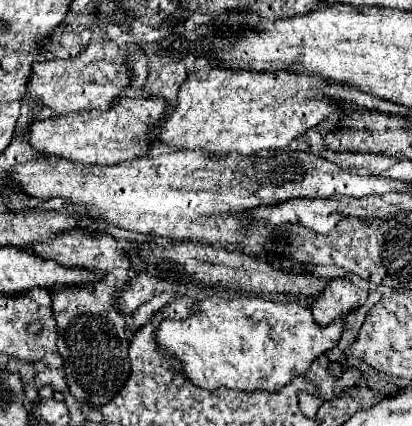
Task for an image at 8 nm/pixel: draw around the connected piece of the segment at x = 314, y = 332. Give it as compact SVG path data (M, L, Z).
M207 297L199 303L195 303L193 317L185 321L163 321L157 327L157 343L161 349L169 351L175 359L181 361L181 371L203 389L217 391L219 387L237 389L245 393L253 391L269 391L277 393L281 387L289 385L297 375L303 375L311 363L317 359L317 355L333 349L339 341L339 335L343 331L343 321L333 321L327 327L321 327L315 319L309 307L303 307L299 303L273 303L265 301L261 297L235 297L235 299L223 299L223 297Z

